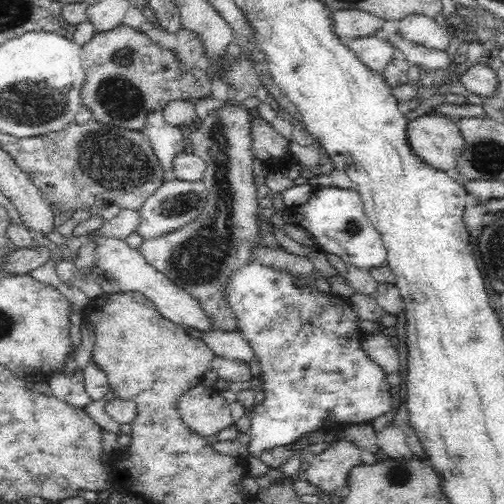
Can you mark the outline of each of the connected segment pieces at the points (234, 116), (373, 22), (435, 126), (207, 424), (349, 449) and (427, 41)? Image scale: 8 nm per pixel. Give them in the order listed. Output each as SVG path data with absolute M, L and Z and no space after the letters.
M224 106L210 112L200 121L200 128L190 133L193 154L206 165L203 174L206 195L203 211L193 222L164 236L143 241L136 250L140 251L150 266L164 274L182 290L190 293L211 318L215 329L232 332L238 330L234 314L226 310L226 298L222 298L222 286L230 278L234 266L242 262L254 262L254 251L260 247L260 225L258 214L257 185L253 179L251 118L248 109Z
M333 10L332 21L334 34L345 44L354 38L374 35L383 23L383 19L359 10Z
M422 115L414 121L410 121L406 137L410 151L421 162L429 164L434 170L439 171L453 173L465 148L464 138L456 122L442 115Z
M195 386L180 395L177 409L181 419L200 436L217 434L233 423L229 403L215 387Z
M345 438L329 443L320 453L307 458L309 466L304 477L324 492L333 492L346 486L346 478L354 466L365 464L359 446Z
M409 14L398 21L399 33L410 42L436 50L448 50L449 28L442 27L425 14Z

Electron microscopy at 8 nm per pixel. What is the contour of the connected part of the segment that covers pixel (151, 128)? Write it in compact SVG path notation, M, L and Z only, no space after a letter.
M153 110L145 119L142 135L153 146L154 155L158 157L158 161L163 166L166 182L172 175L173 159L178 154L184 153L184 138L180 130L166 122L163 111Z

